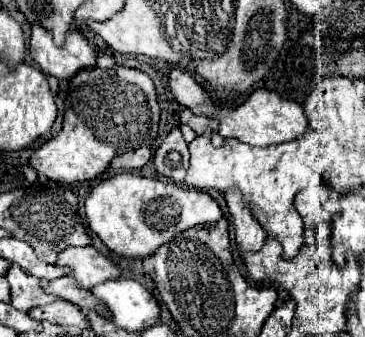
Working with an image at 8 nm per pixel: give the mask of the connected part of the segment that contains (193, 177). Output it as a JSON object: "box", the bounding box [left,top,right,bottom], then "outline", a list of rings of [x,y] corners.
{"box":[184,125,316,259],"outline":[[[310,125],[306,127],[304,135],[298,137],[298,139],[292,139],[292,141],[286,141],[286,143],[278,143],[278,145],[266,145],[266,147],[254,147],[254,145],[246,145],[234,137],[228,137],[224,141],[222,147],[214,147],[210,143],[210,133],[212,131],[204,131],[202,135],[198,135],[190,145],[190,169],[186,173],[186,179],[184,183],[188,187],[194,187],[194,189],[218,189],[218,191],[226,191],[228,187],[238,187],[244,195],[244,201],[246,205],[252,209],[254,217],[260,221],[262,229],[266,231],[266,235],[272,235],[276,237],[282,247],[284,247],[284,257],[286,259],[292,259],[296,257],[300,245],[302,245],[302,217],[298,215],[296,207],[294,207],[294,197],[300,189],[304,189],[308,185],[308,175],[314,173],[312,169],[312,149],[314,149],[314,143],[316,139],[312,139],[312,135],[316,133]]]}

